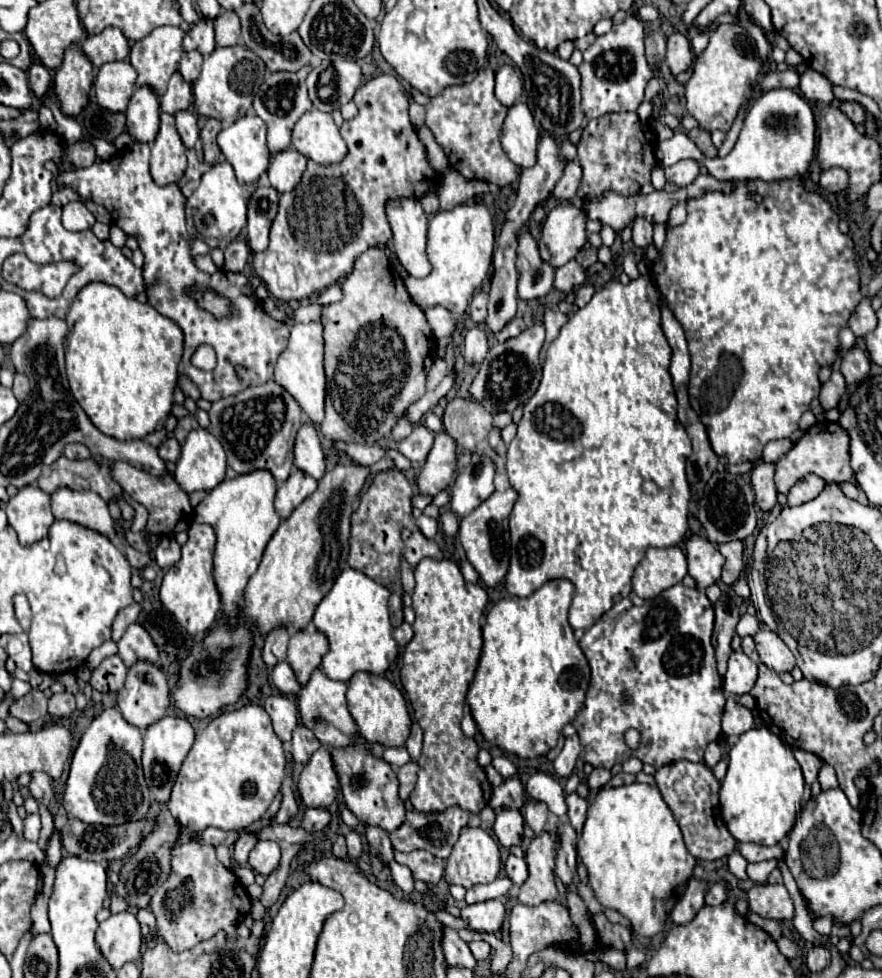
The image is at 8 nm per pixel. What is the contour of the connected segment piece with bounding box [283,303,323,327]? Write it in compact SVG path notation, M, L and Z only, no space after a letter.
M301 305L295 313L291 313L289 317L287 317L287 321L283 321L287 327L291 327L295 321L297 323L309 323L309 321L317 321L319 319L319 315L321 315L321 305Z

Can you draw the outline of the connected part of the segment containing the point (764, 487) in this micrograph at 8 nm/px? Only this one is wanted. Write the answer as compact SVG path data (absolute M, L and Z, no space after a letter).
M759 463L751 471L751 485L755 491L755 503L761 511L771 511L777 505L777 491L775 491L775 465L773 463Z

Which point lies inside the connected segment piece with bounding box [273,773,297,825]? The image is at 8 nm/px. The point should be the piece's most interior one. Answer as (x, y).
(289, 806)

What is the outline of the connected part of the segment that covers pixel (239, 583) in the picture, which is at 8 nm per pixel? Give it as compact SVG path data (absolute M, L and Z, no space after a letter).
M253 471L237 479L225 479L195 507L193 521L209 523L217 535L213 551L213 577L221 595L223 613L227 617L241 615L241 599L249 577L257 571L263 551L271 535L279 527L279 515L273 507L275 479L269 471Z

